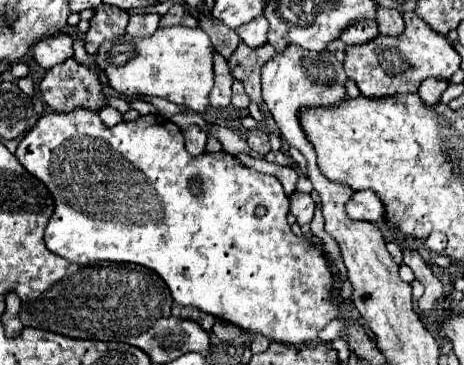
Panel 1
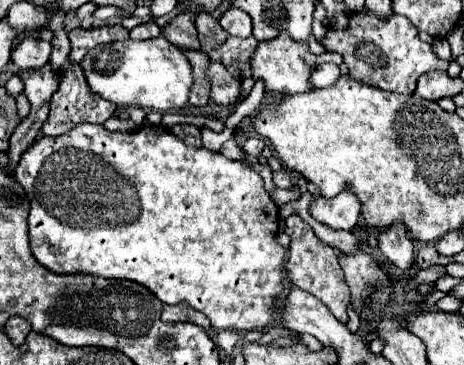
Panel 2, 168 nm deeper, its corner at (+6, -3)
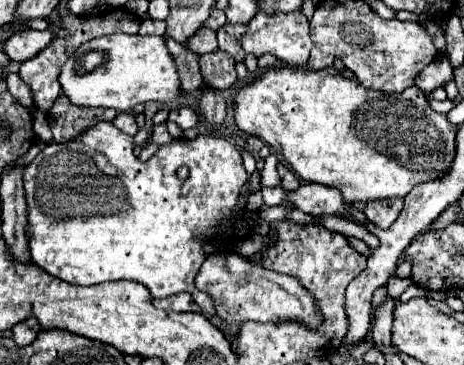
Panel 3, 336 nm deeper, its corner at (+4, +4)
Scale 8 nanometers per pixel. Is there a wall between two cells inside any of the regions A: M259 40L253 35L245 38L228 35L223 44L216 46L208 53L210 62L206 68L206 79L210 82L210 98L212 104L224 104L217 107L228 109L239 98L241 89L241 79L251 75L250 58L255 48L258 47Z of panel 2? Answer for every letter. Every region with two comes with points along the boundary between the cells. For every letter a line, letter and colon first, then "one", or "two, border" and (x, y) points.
A: two, border (211, 61), (218, 60), (228, 70), (241, 78)

